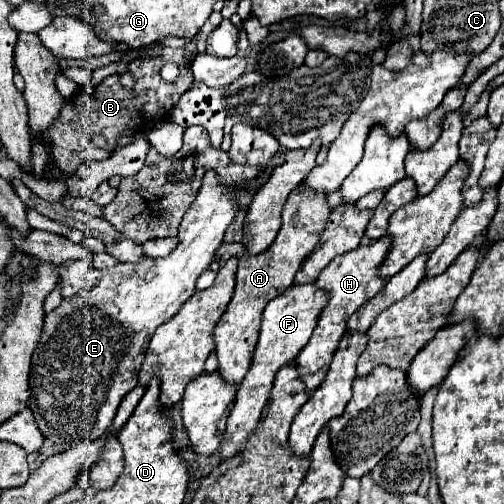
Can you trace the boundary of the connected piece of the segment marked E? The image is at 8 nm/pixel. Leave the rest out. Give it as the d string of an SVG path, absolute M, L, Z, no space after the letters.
M278 151L256 179L236 189L222 185L216 171L208 171L202 179L202 187L198 191L196 201L186 211L180 223L178 245L170 255L160 259L146 257L138 263L120 261L116 267L106 269L92 289L76 293L74 297L70 297L70 303L68 299L62 299L62 303L46 315L40 345L32 355L30 399L28 399L28 407L32 409L34 419L46 439L58 445L70 441L94 441L100 439L110 429L122 397L138 385L138 369L144 361L148 341L152 339L156 327L168 321L182 307L182 303L194 295L196 291L194 283L198 275L210 267L218 247L224 243L226 229L240 213L240 201L244 197L254 197L254 193L262 189L262 185L270 179L272 171L278 165L282 165L282 161L284 161L284 153Z

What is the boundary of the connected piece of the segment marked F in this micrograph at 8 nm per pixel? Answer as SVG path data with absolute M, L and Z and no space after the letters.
M302 285L302 289L286 289L282 295L274 297L272 301L268 301L264 313L262 313L262 327L260 327L260 337L252 355L252 363L250 369L246 373L246 377L242 379L242 383L238 385L236 397L230 405L230 413L226 419L226 431L224 437L220 441L220 459L232 459L238 455L238 451L244 447L246 437L256 429L262 409L270 397L270 389L272 389L272 381L278 373L280 367L288 365L290 361L294 361L294 357L298 355L298 351L308 343L312 329L316 327L316 319L322 311L322 307L326 305L326 293L320 291L314 285Z

